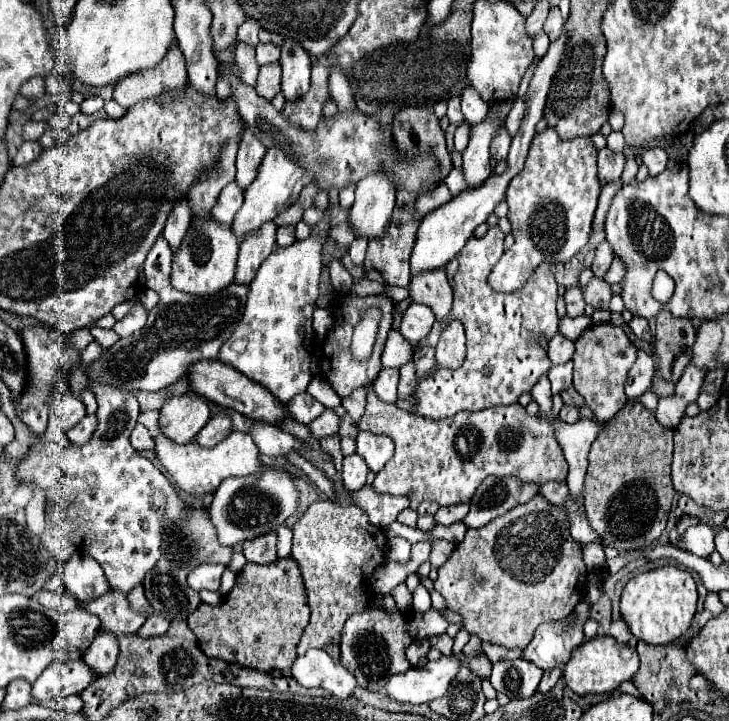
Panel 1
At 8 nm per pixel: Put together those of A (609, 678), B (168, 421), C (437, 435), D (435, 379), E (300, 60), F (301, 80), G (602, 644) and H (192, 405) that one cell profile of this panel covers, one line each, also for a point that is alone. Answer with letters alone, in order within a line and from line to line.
A G
B H
C
D
E F

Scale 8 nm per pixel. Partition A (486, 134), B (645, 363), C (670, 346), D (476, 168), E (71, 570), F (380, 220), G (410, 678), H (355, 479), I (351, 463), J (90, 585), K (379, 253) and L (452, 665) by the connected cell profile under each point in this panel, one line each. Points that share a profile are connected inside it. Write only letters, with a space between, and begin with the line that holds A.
A D
B
C
E J
F
G L
H I
K

